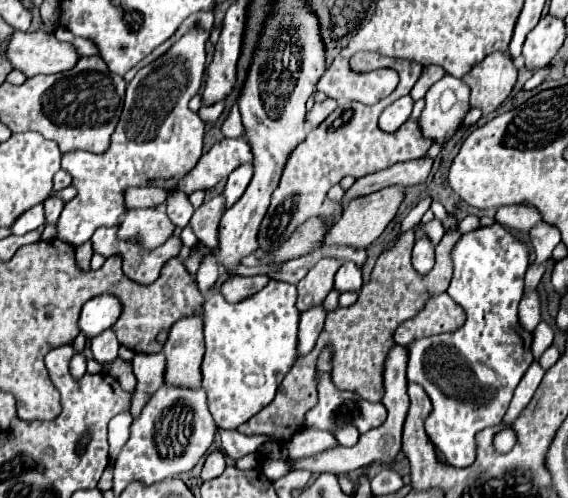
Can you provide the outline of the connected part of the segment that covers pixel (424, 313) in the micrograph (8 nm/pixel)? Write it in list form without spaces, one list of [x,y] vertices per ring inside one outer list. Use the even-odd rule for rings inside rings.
[[[439,294],[427,302],[427,306],[411,320],[403,322],[395,332],[395,342],[406,346],[417,338],[435,336],[441,332],[453,332],[465,324],[465,310],[453,302],[449,294]]]

